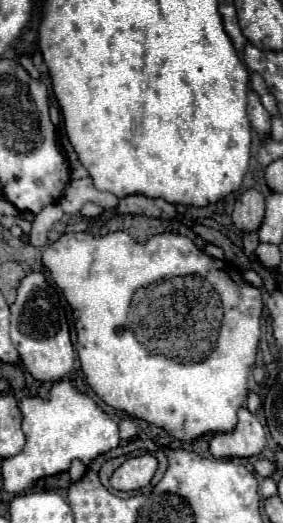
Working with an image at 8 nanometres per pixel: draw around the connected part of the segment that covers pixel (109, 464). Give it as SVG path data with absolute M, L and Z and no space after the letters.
M133 452L133 454L125 454L125 456L119 456L119 458L113 458L113 460L107 460L103 466L101 466L101 470L99 470L99 478L101 478L101 484L109 490L109 492L113 492L115 494L115 490L109 486L109 476L129 458L129 456L137 456L139 452Z

